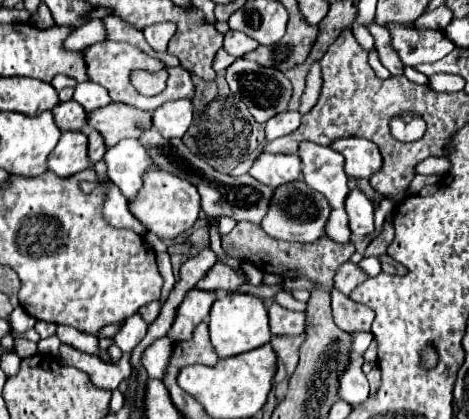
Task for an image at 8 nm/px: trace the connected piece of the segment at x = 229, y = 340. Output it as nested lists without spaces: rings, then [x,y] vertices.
[[[228,293],[212,305],[210,321],[208,321],[210,341],[218,357],[232,357],[238,353],[246,353],[250,349],[262,347],[270,341],[270,327],[268,327],[268,313],[260,297],[246,295],[246,293]]]

